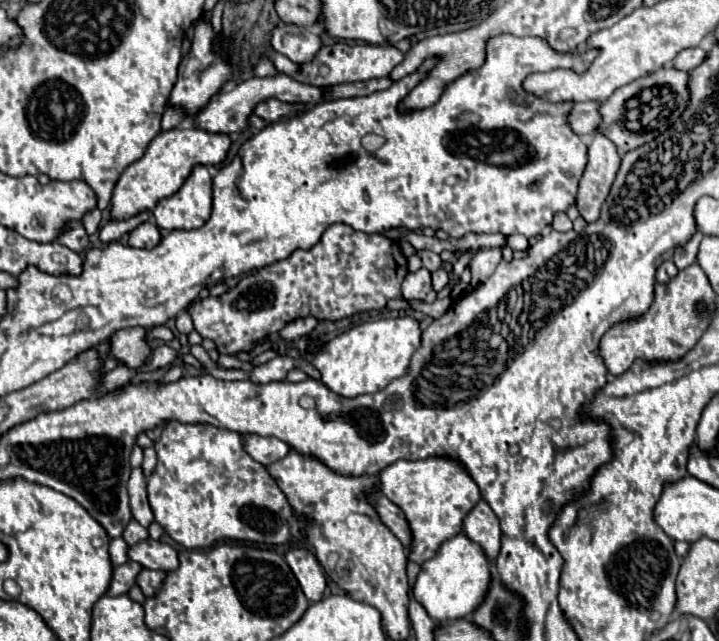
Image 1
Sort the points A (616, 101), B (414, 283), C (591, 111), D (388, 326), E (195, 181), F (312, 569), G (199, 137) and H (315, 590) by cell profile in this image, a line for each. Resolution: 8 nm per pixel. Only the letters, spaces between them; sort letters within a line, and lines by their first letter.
A
B
C
D
E
F H
G

